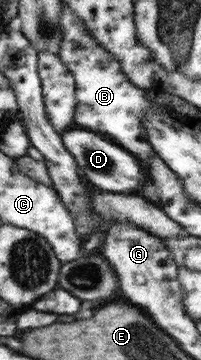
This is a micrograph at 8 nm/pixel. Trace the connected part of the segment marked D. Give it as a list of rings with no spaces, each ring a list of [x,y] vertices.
[[[86,128],[67,129],[60,134],[64,149],[73,157],[81,177],[94,189],[103,192],[136,195],[144,181],[139,161],[115,141]]]

